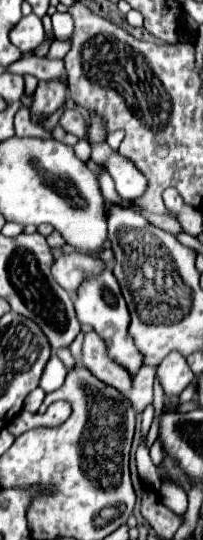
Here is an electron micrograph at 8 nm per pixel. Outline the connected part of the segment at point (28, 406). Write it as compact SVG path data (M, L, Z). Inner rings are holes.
M37 388L37 390L33 390L27 398L25 398L25 410L27 412L37 412L39 410L39 406L41 406L41 402L43 402L43 398L45 398L45 392L41 390L41 388Z

